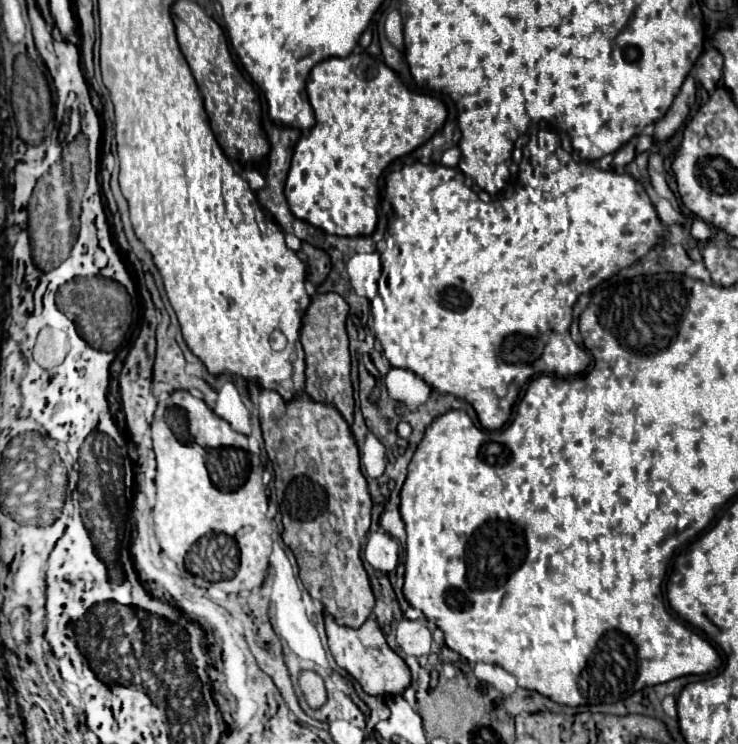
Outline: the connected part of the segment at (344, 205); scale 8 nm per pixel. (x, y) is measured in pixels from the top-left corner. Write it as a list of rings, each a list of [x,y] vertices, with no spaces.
[[[351,53],[349,57],[329,57],[321,63],[317,63],[311,73],[309,73],[309,83],[307,83],[307,95],[309,95],[309,101],[311,101],[311,107],[315,111],[315,127],[309,131],[307,137],[303,137],[297,147],[295,147],[295,153],[293,153],[293,161],[291,161],[291,169],[289,169],[289,177],[287,177],[287,185],[285,185],[285,195],[287,195],[287,201],[289,201],[289,207],[293,211],[295,217],[323,229],[325,233],[331,233],[331,235],[341,235],[341,237],[351,237],[351,235],[371,235],[375,231],[375,225],[377,225],[377,199],[379,199],[379,193],[377,193],[377,179],[379,175],[383,173],[383,169],[395,161],[397,157],[403,157],[407,153],[411,153],[413,149],[417,149],[419,145],[427,143],[445,123],[445,117],[447,117],[447,111],[445,111],[445,105],[435,99],[435,97],[429,97],[429,95],[419,95],[419,93],[413,93],[407,89],[407,85],[401,81],[401,77],[391,69],[387,67],[381,59],[375,59],[375,57],[369,57],[367,53]]]

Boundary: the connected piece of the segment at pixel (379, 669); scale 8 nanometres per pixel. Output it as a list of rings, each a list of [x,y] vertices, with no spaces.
[[[325,617],[325,631],[329,639],[329,651],[333,653],[337,665],[355,677],[367,695],[389,699],[403,695],[411,687],[411,671],[407,663],[385,643],[385,637],[375,621],[367,619],[363,627],[347,629],[337,625],[331,617]]]

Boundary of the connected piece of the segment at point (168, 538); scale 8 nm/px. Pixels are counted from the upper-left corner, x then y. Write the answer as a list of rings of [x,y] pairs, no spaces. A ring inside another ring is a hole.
[[[187,391],[173,393],[157,407],[151,431],[153,451],[157,455],[157,503],[153,507],[153,523],[161,549],[171,559],[181,559],[199,537],[209,533],[231,533],[239,545],[237,581],[229,583],[229,579],[221,577],[217,585],[221,585],[225,593],[261,587],[269,567],[273,527],[267,517],[265,485],[261,483],[263,471],[259,461],[249,453],[247,437],[233,431],[203,399],[197,399]],[[173,405],[185,409],[187,417],[183,411],[175,411]]]

